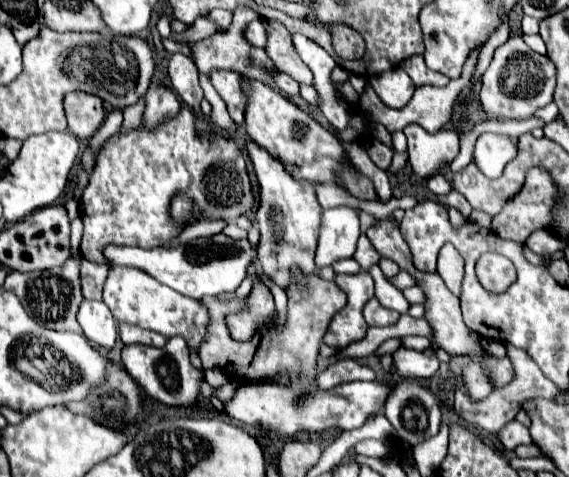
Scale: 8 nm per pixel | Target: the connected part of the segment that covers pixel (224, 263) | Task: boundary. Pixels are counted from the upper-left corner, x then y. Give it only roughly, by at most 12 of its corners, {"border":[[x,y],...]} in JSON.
{"border":[[224,234],[172,250],[108,244],[188,298],[234,292],[256,246]]}

